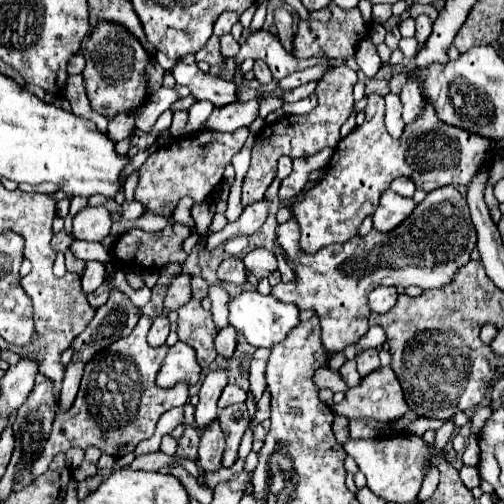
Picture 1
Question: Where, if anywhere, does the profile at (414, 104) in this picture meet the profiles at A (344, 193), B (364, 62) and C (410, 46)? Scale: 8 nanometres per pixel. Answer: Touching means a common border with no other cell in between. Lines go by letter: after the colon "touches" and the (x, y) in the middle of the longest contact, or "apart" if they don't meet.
A: touches (419, 113)
B: apart
C: apart

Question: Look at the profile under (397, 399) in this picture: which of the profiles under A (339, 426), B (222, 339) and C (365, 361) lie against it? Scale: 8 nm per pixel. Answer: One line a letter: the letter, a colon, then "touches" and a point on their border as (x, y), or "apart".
A: touches (342, 415)
B: apart
C: touches (370, 373)

